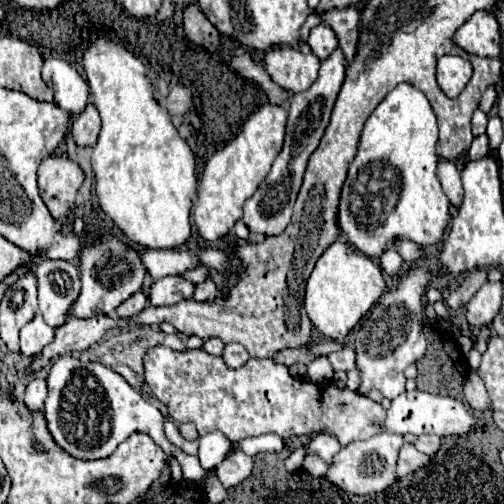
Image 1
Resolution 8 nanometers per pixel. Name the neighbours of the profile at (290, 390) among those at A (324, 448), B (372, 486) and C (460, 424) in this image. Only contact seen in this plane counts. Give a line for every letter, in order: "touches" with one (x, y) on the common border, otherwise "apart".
A: touches (332, 435)
B: touches (363, 439)
C: touches (381, 421)

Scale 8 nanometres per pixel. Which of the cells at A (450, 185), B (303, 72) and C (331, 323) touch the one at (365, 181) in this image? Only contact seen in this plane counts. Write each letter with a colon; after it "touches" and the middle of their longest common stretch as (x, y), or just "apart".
A: touches (440, 182)
B: apart
C: touches (360, 251)

